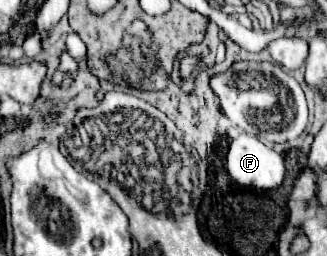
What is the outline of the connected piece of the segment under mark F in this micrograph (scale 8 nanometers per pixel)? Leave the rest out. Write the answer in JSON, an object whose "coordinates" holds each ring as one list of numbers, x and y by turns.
{"coordinates":[[250,134,232,140,226,168,236,184,256,190,274,190,286,176,284,156]]}

